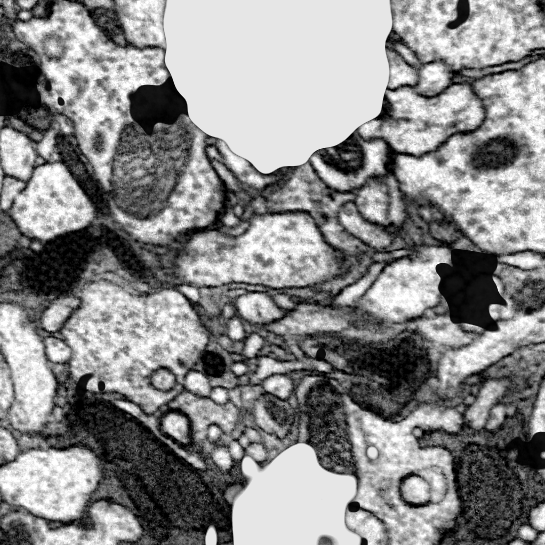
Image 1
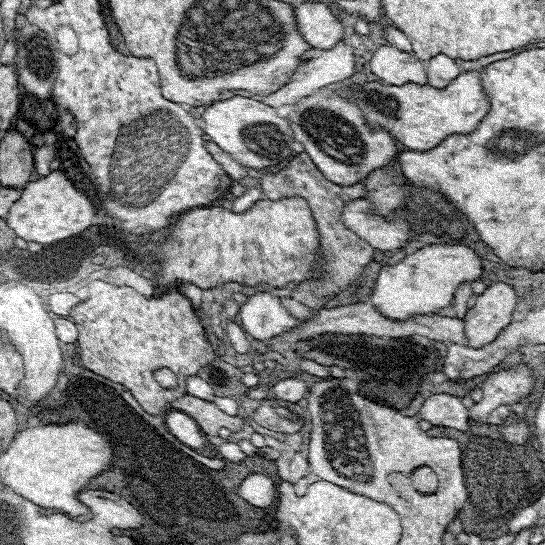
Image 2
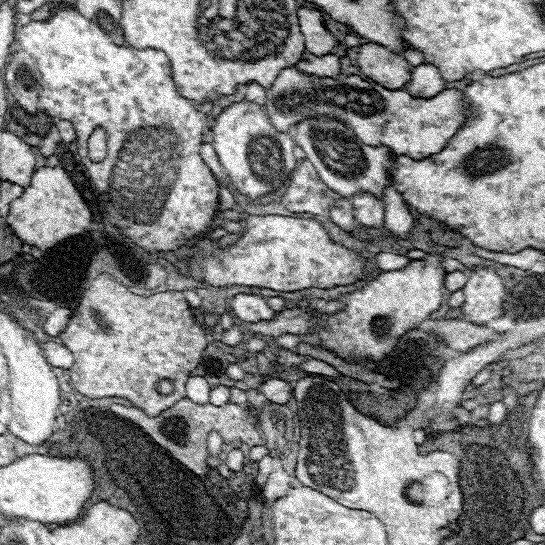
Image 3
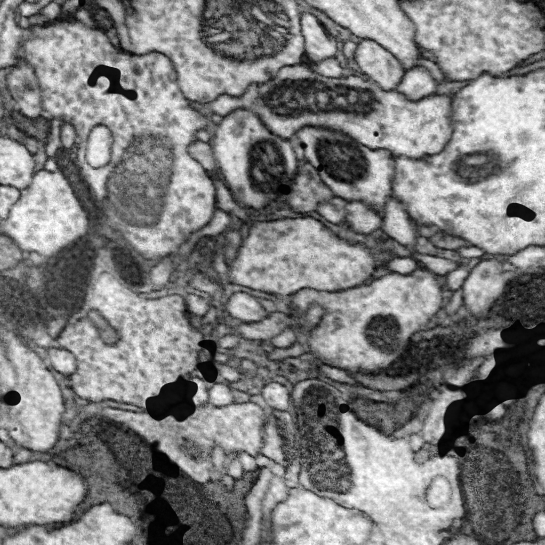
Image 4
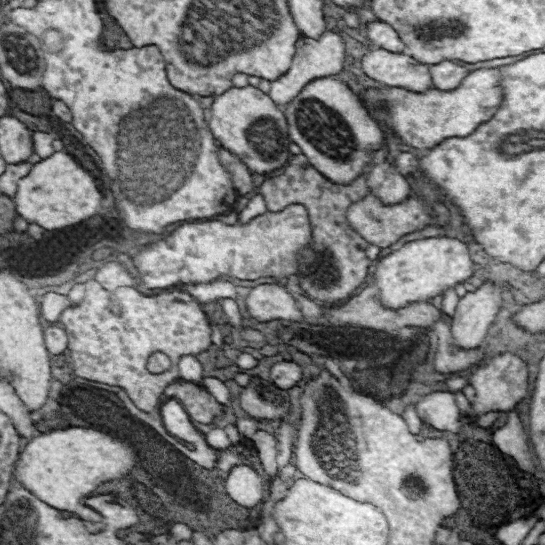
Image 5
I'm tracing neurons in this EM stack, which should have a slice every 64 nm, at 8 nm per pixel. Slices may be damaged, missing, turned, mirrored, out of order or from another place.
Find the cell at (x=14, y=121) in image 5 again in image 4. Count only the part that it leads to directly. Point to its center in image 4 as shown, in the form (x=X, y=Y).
(x=14, y=166)

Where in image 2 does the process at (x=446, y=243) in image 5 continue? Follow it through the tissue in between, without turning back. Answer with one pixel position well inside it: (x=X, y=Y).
(x=423, y=283)

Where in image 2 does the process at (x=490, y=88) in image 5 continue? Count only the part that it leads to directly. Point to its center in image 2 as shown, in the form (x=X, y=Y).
(x=421, y=118)

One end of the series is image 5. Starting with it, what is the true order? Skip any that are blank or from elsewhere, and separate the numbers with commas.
5, 2, 1, 3, 4

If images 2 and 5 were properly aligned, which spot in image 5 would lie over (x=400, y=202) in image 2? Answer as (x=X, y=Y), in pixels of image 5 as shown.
(x=394, y=202)

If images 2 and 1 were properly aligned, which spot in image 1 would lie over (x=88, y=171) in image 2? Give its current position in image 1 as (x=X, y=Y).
(x=91, y=162)

